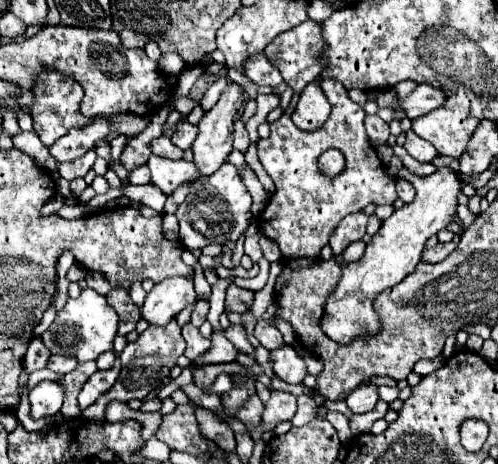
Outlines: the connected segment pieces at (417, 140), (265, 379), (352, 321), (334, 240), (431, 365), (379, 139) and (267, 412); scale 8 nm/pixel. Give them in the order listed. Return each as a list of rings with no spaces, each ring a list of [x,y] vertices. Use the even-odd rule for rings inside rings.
[[[412,130],[406,134],[404,148],[406,148],[406,152],[408,152],[412,158],[416,158],[418,162],[432,162],[432,160],[438,156],[436,148],[434,148],[430,142],[426,142],[426,140],[422,140],[420,136],[416,136]]]
[[[237,362],[226,363],[226,364],[215,364],[207,365],[197,368],[193,382],[204,392],[207,392],[215,381],[216,377],[221,373],[229,374],[239,374],[242,376],[253,376],[260,380],[265,386],[270,386],[271,378],[266,375],[257,376],[251,371],[245,369],[243,366],[239,365]]]
[[[440,168],[426,178],[410,176],[412,174],[408,174],[408,180],[418,190],[414,202],[404,204],[388,220],[382,222],[380,230],[370,238],[370,242],[366,244],[366,252],[358,262],[344,264],[342,258],[338,258],[342,266],[342,276],[334,292],[328,296],[322,316],[322,332],[326,332],[326,336],[330,336],[330,340],[334,342],[350,344],[350,340],[358,336],[374,336],[378,332],[380,320],[372,308],[376,296],[382,290],[400,284],[408,274],[416,270],[426,240],[444,230],[456,214],[456,196],[462,188],[458,172],[450,168]]]
[[[356,212],[356,214],[350,214],[346,216],[338,226],[336,230],[332,232],[330,236],[330,248],[334,252],[334,256],[342,254],[342,250],[350,244],[350,242],[356,242],[356,240],[362,240],[362,236],[366,234],[366,220],[368,216],[364,212]]]
[[[436,356],[436,358],[432,358],[432,360],[418,360],[416,364],[414,364],[414,372],[418,372],[418,374],[430,374],[430,372],[434,372],[436,368],[440,368],[444,364],[444,356]]]
[[[366,116],[366,130],[368,130],[368,136],[374,142],[374,146],[380,146],[390,138],[388,122],[380,120],[378,116]]]
[[[274,390],[270,394],[270,400],[264,404],[260,424],[256,428],[250,428],[250,438],[260,440],[264,432],[274,430],[280,422],[292,420],[294,414],[296,414],[296,396],[292,396],[288,392]]]

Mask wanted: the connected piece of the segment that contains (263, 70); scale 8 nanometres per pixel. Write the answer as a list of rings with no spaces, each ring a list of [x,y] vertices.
[[[264,52],[250,56],[244,62],[244,76],[254,84],[266,84],[266,86],[278,86],[282,84],[280,72],[270,64],[270,60],[264,56]]]

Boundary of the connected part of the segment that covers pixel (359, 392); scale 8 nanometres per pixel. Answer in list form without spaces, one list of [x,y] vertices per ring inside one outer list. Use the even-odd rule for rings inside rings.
[[[368,384],[368,386],[358,386],[348,398],[346,398],[346,404],[348,408],[352,410],[352,414],[366,414],[370,412],[376,402],[378,402],[378,388]]]

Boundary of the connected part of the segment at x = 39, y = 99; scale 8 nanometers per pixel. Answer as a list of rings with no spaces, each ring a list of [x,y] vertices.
[[[44,72],[44,76],[36,80],[36,88],[32,90],[32,94],[34,104],[30,108],[30,116],[34,120],[34,132],[40,136],[44,146],[52,146],[70,128],[84,128],[92,122],[80,112],[80,100],[84,96],[84,90],[80,88],[80,84],[76,84],[76,80],[66,80],[66,76],[60,76],[60,72]]]

